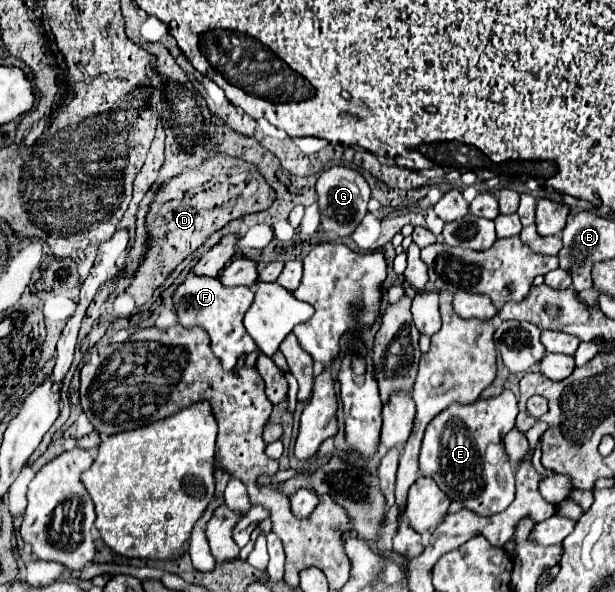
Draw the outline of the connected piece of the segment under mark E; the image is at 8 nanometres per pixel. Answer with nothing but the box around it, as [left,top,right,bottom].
[419,389,517,515]

